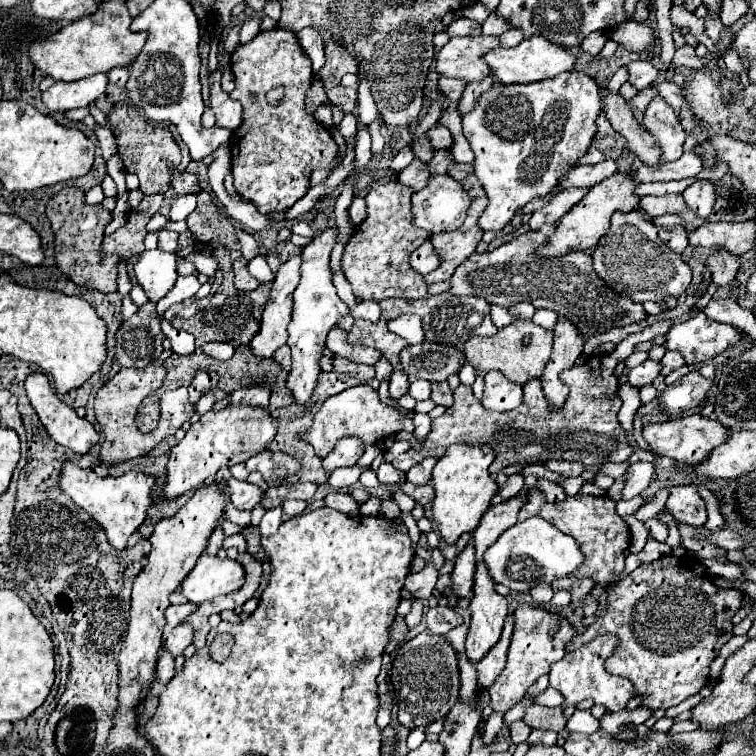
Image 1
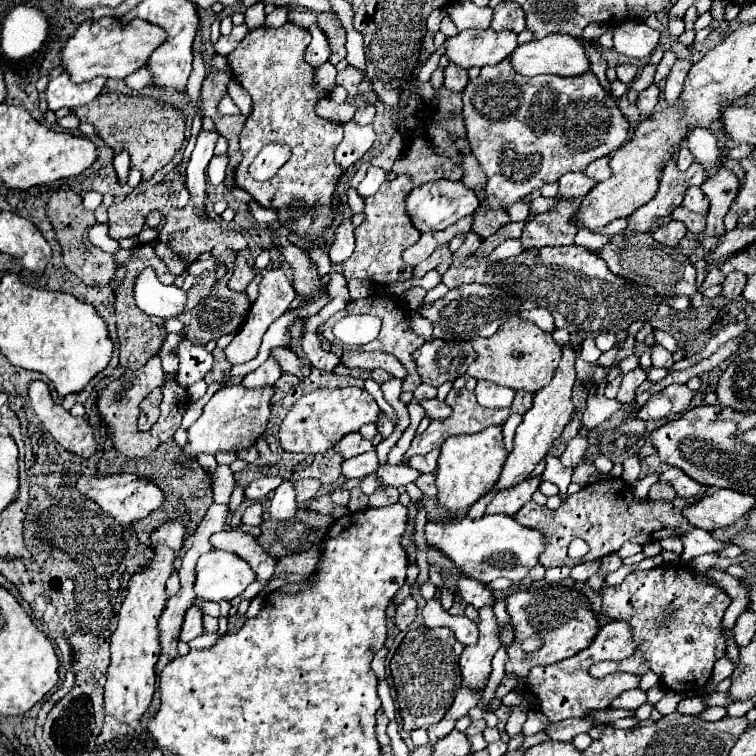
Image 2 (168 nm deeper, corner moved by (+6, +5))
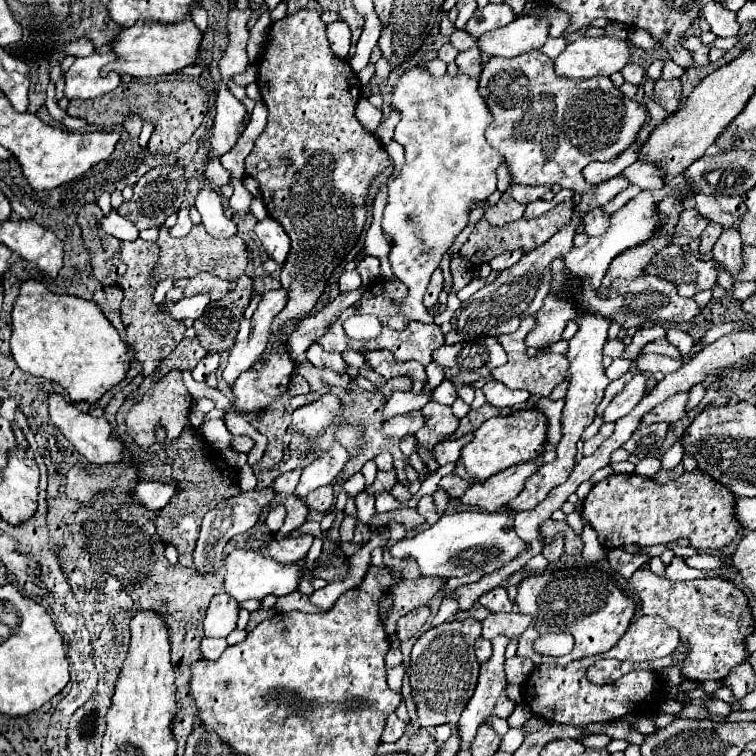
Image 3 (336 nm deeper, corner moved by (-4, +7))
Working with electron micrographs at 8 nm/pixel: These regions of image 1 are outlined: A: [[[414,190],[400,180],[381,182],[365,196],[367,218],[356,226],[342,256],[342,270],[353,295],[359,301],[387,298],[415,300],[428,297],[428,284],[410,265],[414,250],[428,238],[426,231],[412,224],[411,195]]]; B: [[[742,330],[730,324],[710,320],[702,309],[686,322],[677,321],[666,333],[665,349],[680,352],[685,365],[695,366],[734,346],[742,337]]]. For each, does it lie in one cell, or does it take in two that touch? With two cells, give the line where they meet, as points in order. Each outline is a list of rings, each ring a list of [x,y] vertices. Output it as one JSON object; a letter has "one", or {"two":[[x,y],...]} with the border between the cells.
{"A":"one","B":"one"}

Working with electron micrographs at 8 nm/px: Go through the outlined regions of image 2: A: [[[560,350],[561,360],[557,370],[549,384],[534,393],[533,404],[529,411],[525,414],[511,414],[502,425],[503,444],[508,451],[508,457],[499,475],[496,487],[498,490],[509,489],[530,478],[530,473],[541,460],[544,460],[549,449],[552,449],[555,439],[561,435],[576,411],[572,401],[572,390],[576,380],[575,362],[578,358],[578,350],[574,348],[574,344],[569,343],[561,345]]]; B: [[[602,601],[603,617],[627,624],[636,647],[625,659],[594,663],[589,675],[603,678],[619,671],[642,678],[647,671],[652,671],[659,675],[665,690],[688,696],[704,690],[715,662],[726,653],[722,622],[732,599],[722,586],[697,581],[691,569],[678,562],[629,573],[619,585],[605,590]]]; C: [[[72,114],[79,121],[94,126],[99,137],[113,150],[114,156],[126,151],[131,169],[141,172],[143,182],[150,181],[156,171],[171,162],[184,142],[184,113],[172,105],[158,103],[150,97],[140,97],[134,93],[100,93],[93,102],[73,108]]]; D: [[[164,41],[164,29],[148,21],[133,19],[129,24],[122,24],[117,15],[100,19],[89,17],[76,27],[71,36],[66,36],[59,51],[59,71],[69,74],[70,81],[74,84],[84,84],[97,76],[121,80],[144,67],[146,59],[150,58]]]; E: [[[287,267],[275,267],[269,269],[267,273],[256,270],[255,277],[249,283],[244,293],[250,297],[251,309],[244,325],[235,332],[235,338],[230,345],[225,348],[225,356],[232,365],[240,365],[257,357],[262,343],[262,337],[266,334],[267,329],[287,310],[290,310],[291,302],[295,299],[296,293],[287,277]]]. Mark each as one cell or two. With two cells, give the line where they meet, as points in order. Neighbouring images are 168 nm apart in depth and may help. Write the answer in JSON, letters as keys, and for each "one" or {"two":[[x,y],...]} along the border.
{"A":{"two":[[523,414],[520,423],[515,429],[512,449],[509,454]]},"B":"one","C":"one","D":"one","E":{"two":[[264,274],[258,283],[257,296],[252,304]]}}

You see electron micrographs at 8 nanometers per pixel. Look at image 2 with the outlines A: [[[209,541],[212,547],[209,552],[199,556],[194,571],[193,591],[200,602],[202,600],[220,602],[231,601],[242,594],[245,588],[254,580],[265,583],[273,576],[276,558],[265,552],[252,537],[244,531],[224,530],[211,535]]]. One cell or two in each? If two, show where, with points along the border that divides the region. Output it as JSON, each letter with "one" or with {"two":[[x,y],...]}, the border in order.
{"A":{"two":[[215,549],[218,548],[237,554],[252,570],[256,579]]}}

